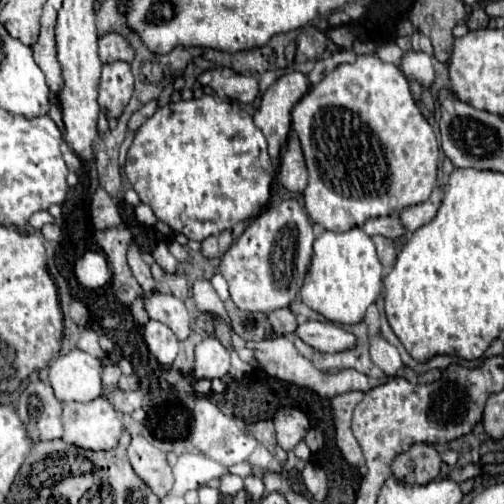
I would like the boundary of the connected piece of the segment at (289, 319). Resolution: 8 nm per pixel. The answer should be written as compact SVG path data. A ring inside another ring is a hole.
M288 307L268 313L268 321L270 321L276 335L290 335L290 333L294 333L294 329L298 325L294 313Z

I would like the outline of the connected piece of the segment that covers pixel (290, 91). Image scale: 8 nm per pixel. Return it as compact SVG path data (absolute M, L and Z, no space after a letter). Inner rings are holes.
M288 71L276 83L272 83L262 95L260 109L254 113L254 123L266 135L268 153L274 163L278 163L280 147L288 139L292 109L306 91L306 75L300 71Z

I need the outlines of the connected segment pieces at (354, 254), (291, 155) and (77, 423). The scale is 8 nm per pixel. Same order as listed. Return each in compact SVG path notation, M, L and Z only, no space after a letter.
M362 229L346 233L324 231L314 241L314 259L300 289L300 299L328 321L340 325L354 325L364 319L366 309L382 293L382 263L378 261L372 239Z
M292 135L288 139L286 153L282 155L282 163L280 163L278 177L280 177L282 185L288 191L292 191L292 193L302 193L306 189L308 171L306 171L306 163L304 163L302 149L300 149L300 141L298 141L296 135Z
M102 397L90 403L66 403L62 423L62 439L90 451L112 451L122 435L120 415Z

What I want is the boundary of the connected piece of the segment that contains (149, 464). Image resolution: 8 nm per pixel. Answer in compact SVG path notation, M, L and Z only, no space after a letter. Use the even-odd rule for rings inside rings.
M132 437L132 443L128 447L130 463L136 471L136 475L158 495L164 497L174 485L172 469L166 461L164 451L150 445L144 437Z

